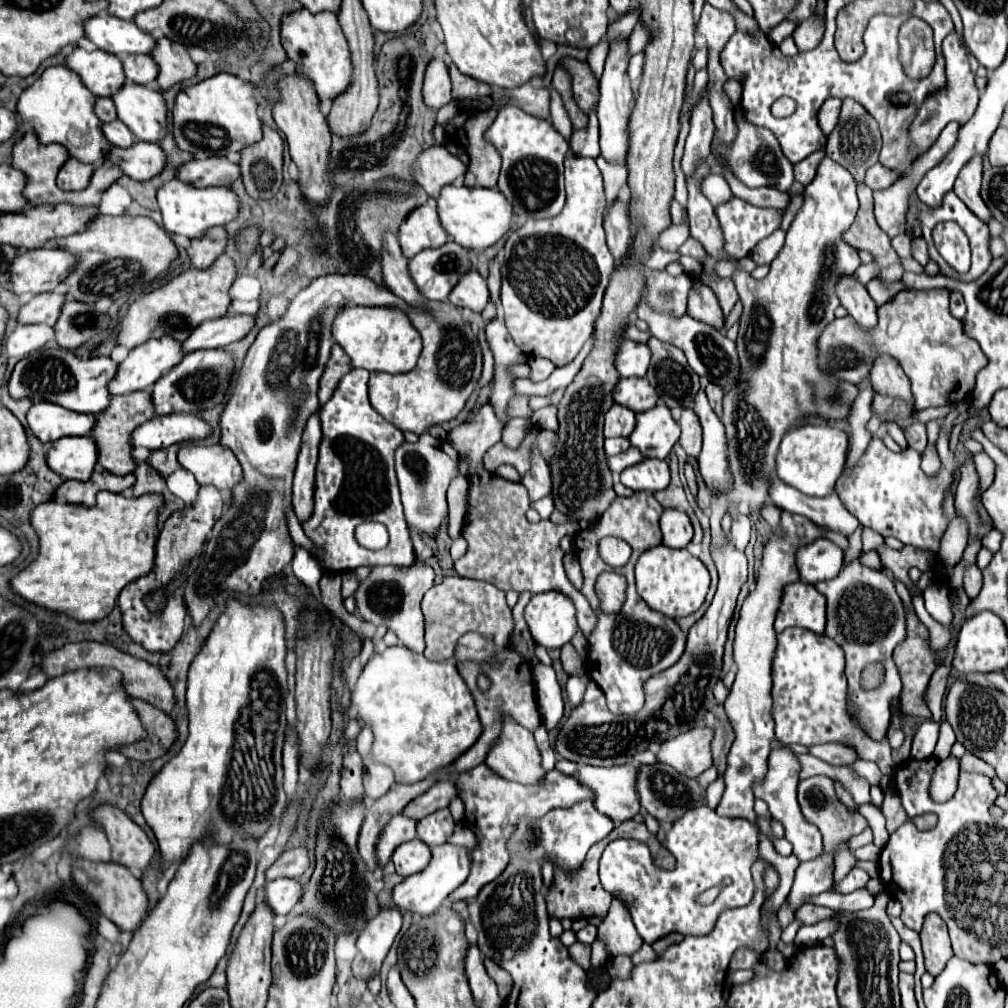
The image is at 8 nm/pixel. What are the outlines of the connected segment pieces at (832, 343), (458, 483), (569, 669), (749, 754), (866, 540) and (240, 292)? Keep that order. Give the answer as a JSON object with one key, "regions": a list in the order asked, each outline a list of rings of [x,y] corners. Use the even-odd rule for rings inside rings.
{"regions":[[[[948,289],[900,291],[892,301],[882,305],[878,313],[880,325],[870,333],[864,333],[850,315],[834,319],[818,337],[818,365],[822,373],[858,383],[868,377],[874,353],[888,353],[898,359],[910,379],[914,409],[942,407],[966,399],[974,389],[976,373],[986,365],[986,355],[964,333],[962,323],[952,317],[948,295]]],[[[458,460],[458,476],[451,482],[447,491],[449,508],[448,533],[452,540],[460,536],[461,521],[464,518],[466,497],[468,492],[468,480],[460,472],[460,460]]],[[[566,643],[564,647],[562,647],[562,665],[564,665],[564,671],[568,673],[568,675],[580,675],[580,673],[584,673],[584,669],[586,669],[586,661],[576,653],[576,649],[572,647],[572,643]]],[[[782,511],[782,529],[786,533],[784,539],[772,537],[766,547],[764,547],[764,557],[762,557],[762,567],[758,575],[758,583],[754,593],[744,601],[740,609],[740,619],[736,625],[736,639],[734,639],[734,661],[738,665],[736,681],[730,689],[728,699],[724,701],[726,715],[730,717],[730,723],[734,727],[736,739],[732,743],[732,749],[728,753],[728,767],[724,773],[726,781],[726,791],[722,795],[722,801],[716,807],[716,813],[720,817],[744,817],[748,821],[756,821],[756,813],[752,809],[754,805],[754,793],[752,793],[752,783],[760,781],[768,769],[766,761],[770,755],[770,741],[774,737],[774,721],[770,715],[770,689],[772,689],[772,679],[770,679],[770,667],[772,667],[772,657],[776,649],[776,631],[774,631],[774,617],[778,611],[778,601],[782,595],[784,585],[798,581],[798,571],[794,565],[794,553],[798,545],[802,543],[812,543],[818,537],[826,537],[838,545],[843,551],[849,547],[849,541],[838,533],[818,533],[818,527],[808,521],[806,517],[792,515]]],[[[862,529],[862,545],[864,545],[864,549],[862,551],[872,551],[874,547],[878,547],[878,543],[882,545],[884,543],[884,539],[882,539],[882,535],[880,533],[876,533],[876,531],[872,531],[872,529]]],[[[239,275],[233,285],[230,288],[230,296],[231,296],[231,304],[234,303],[246,303],[246,301],[258,301],[260,303],[260,285],[252,284],[251,282],[247,282],[246,275]]]]}

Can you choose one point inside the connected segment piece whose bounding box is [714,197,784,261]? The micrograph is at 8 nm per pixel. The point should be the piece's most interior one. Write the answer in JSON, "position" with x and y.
{"position":[743,226]}

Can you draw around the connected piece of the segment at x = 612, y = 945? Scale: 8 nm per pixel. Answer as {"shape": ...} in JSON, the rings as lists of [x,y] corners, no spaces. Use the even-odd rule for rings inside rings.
{"shape":[[[618,899],[612,901],[606,919],[602,919],[598,927],[598,935],[608,941],[610,955],[620,955],[620,953],[632,955],[642,945],[642,937],[638,935],[630,913],[624,909],[624,905]]]}

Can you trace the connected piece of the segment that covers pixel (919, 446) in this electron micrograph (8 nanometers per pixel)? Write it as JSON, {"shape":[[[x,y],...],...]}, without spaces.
{"shape":[[[912,423],[904,433],[908,439],[908,447],[920,453],[926,449],[926,425],[924,423]]]}

